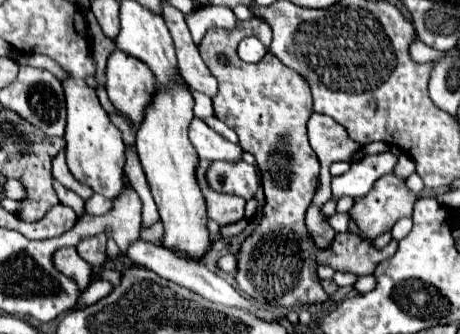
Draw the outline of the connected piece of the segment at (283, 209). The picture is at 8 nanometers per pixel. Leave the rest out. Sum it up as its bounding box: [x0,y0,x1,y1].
[199,17,397,309]

